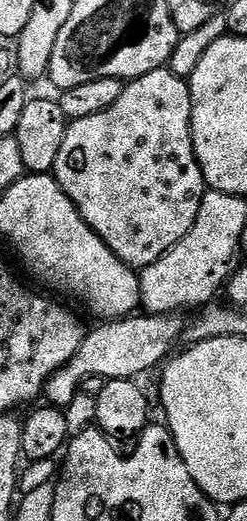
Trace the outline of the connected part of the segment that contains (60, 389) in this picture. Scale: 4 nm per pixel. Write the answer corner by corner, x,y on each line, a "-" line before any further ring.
148,314
106,320
95,330
91,329
86,339
80,344
80,352
72,358
69,364
55,372
46,381
44,398
49,405
65,409
80,392
81,384
92,376
104,379
129,378
141,379
141,374
149,372
153,366
161,367
171,357
174,345
183,337
184,323
178,314

